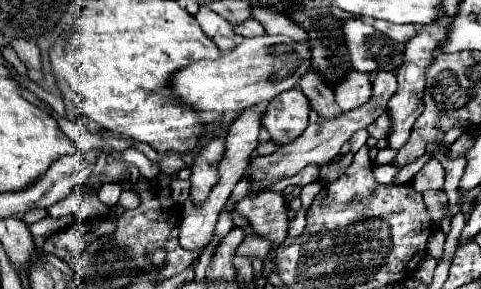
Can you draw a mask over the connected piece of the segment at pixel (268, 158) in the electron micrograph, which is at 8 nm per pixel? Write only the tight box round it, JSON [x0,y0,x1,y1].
[248,71,396,191]

